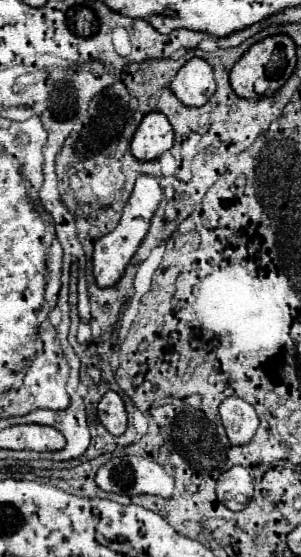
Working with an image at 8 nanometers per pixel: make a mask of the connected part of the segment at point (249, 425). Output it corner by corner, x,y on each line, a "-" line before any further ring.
226,398
220,404
220,418
226,428
228,440
234,446
248,444
258,428
258,416
254,408
242,398

